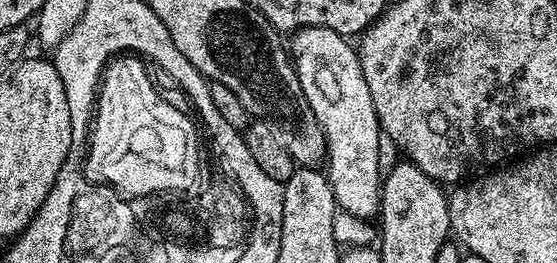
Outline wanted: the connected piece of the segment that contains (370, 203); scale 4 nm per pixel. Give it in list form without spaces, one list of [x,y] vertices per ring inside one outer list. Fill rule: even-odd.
[[[301,27],[298,31],[292,32],[291,39],[293,39],[291,62],[297,69],[299,85],[307,97],[307,105],[311,105],[315,121],[323,129],[325,159],[327,164],[329,163],[327,178],[337,206],[355,217],[372,220],[381,206],[383,136],[375,113],[375,105],[371,101],[371,89],[367,89],[367,77],[363,77],[358,48],[354,44],[352,47],[349,44],[352,42],[346,36],[335,33],[335,29],[326,27]]]

